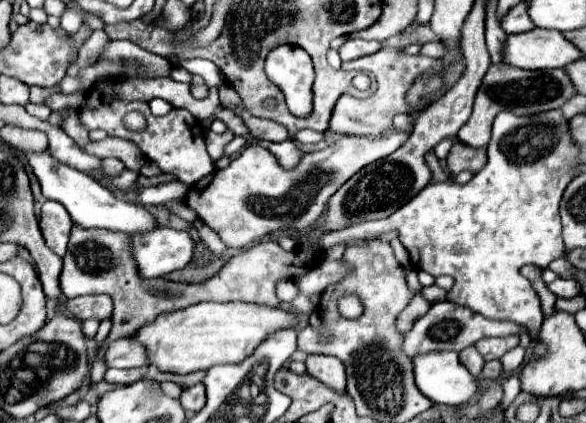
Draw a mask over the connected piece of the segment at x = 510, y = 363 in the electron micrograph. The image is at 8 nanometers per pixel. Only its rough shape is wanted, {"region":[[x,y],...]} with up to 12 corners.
{"region":[[517,346],[503,358],[503,378],[525,360],[525,348]]}

